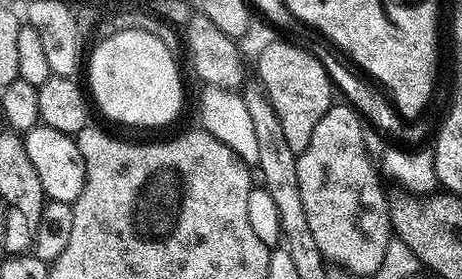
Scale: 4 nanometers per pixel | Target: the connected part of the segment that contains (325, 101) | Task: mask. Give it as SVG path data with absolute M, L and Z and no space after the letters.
M272 41L257 55L256 73L260 76L259 88L273 105L278 122L282 123L287 146L297 155L306 151L306 143L310 143L314 127L334 103L334 86L326 67L311 48L303 49L288 41Z

